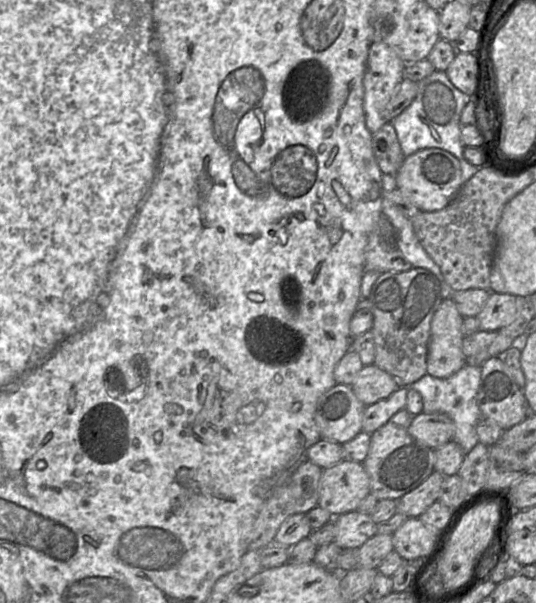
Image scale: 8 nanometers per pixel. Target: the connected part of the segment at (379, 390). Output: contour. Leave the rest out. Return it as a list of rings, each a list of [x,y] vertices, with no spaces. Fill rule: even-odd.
[[[374,364],[363,366],[350,387],[365,406],[388,398],[399,388],[389,374]]]

